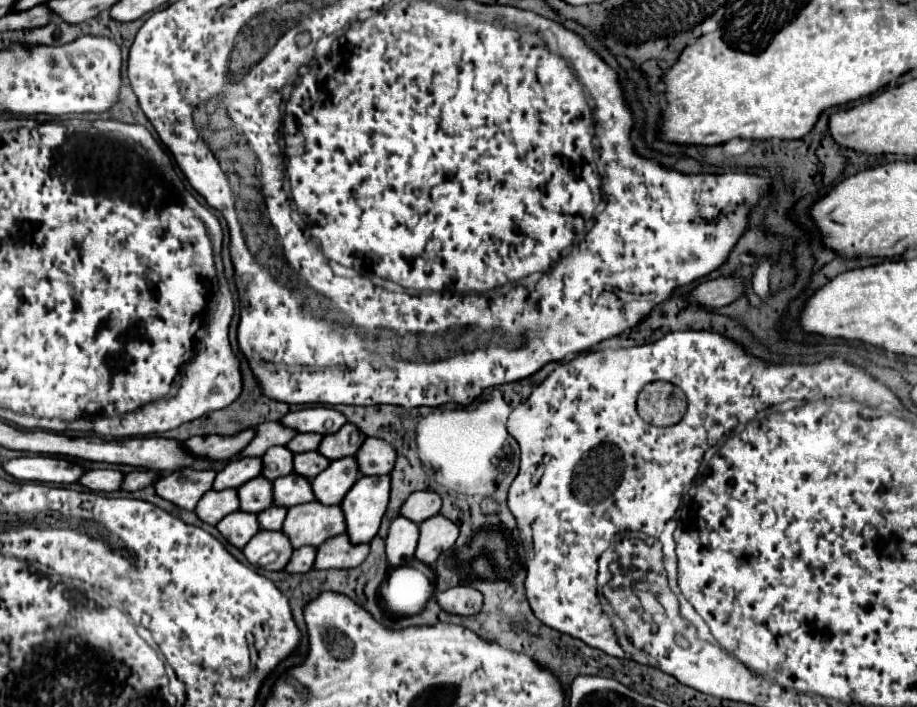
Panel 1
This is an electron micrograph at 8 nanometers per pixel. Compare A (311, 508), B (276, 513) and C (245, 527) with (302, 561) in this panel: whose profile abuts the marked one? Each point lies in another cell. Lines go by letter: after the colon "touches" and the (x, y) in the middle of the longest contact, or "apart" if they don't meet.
A: touches (306, 545)
B: apart
C: apart

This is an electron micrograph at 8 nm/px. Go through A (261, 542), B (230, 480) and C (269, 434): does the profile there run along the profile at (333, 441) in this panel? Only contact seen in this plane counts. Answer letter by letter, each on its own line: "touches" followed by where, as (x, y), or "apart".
A: apart
B: apart
C: apart

